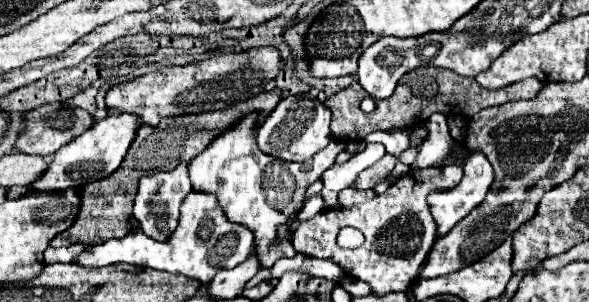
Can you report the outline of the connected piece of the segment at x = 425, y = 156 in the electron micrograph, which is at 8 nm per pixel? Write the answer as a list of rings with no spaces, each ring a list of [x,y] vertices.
[[[436,112],[428,118],[428,140],[420,144],[416,161],[410,166],[412,170],[440,166],[444,156],[452,150],[452,136],[448,132],[446,116]]]

